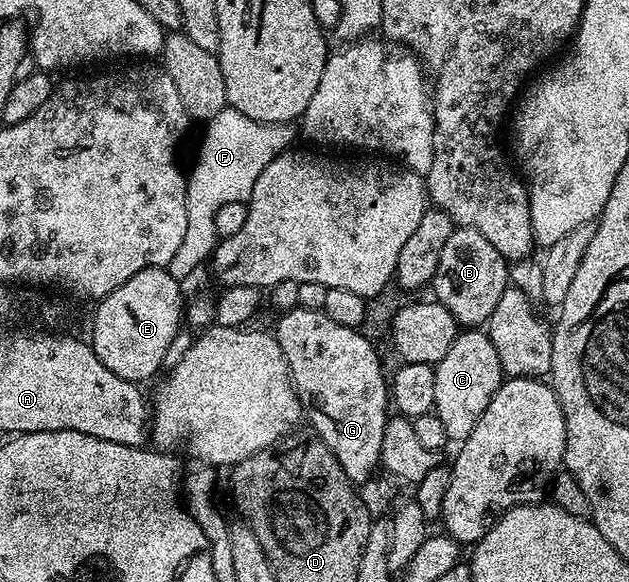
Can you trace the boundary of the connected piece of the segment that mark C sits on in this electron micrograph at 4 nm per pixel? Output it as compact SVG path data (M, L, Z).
M464 329L457 334L455 341L446 349L446 357L435 363L434 405L432 411L442 421L449 440L462 441L470 437L478 417L486 413L486 405L504 382L506 376L498 361L498 353L490 341L487 330Z

